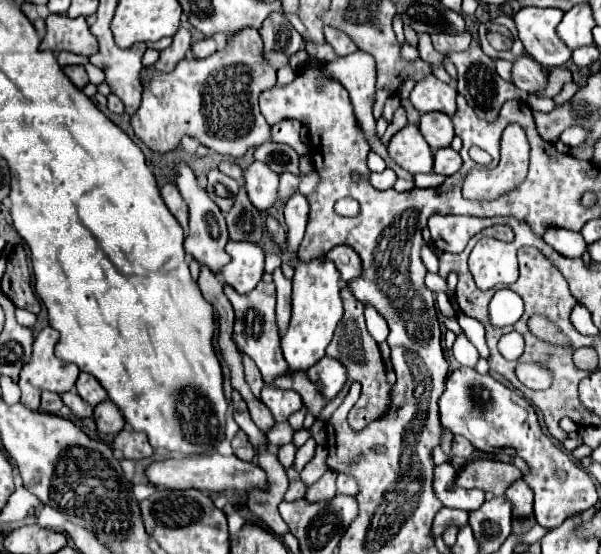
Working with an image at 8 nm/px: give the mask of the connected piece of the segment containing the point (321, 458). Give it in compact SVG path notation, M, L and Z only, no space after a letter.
M316 446L316 456L314 456L312 462L308 462L308 464L304 466L304 470L300 472L302 480L306 482L306 486L312 486L312 484L328 470L328 466L326 466L326 456L328 456L328 450L326 450L324 446Z

